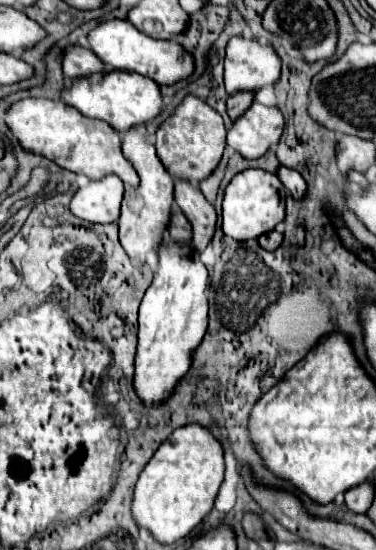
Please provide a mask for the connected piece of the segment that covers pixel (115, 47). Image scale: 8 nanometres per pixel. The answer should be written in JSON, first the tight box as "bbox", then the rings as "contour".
{"bbox":[88,20,194,84],"contour":[[[108,20],[102,22],[98,28],[94,28],[88,36],[88,42],[96,56],[104,60],[104,64],[110,70],[132,70],[142,76],[152,78],[156,84],[176,84],[180,80],[186,80],[194,74],[194,56],[186,52],[178,42],[174,40],[154,40],[142,32],[138,32],[128,20]]]}

